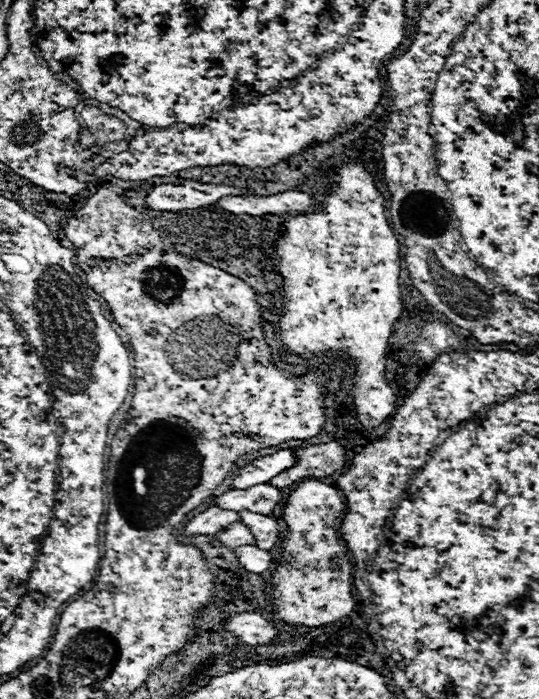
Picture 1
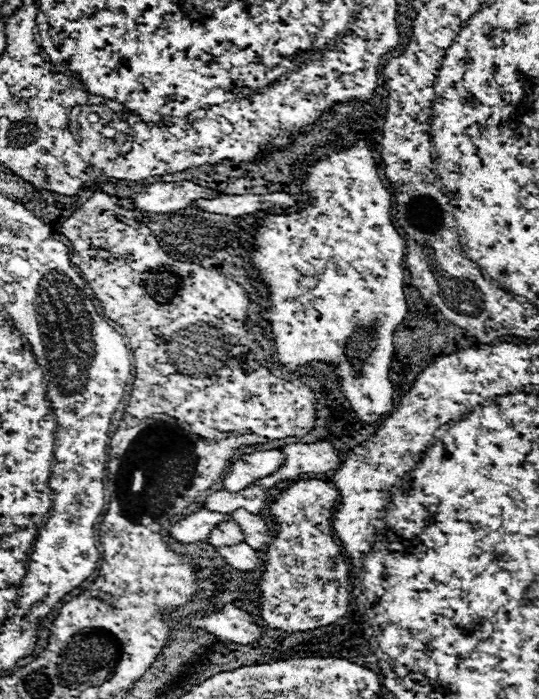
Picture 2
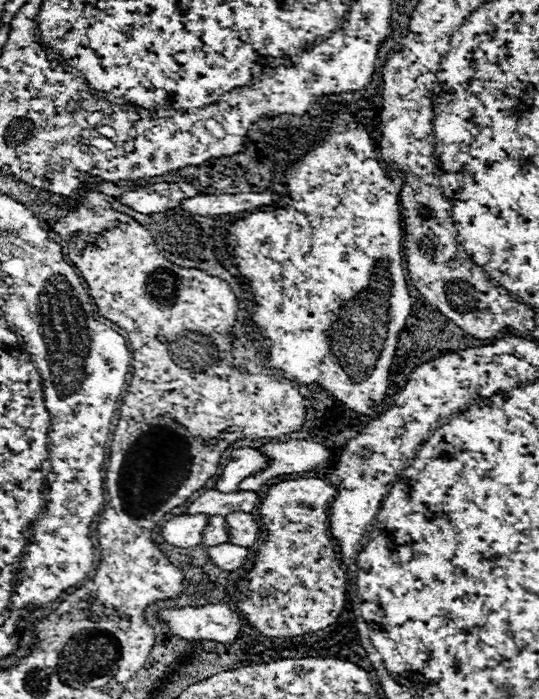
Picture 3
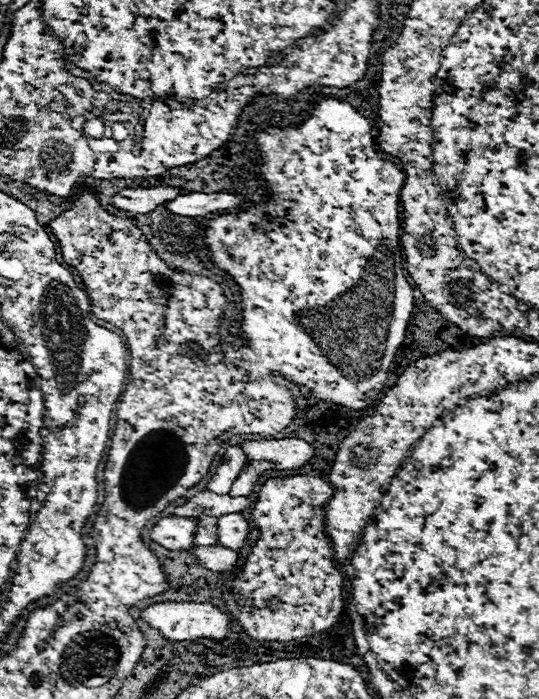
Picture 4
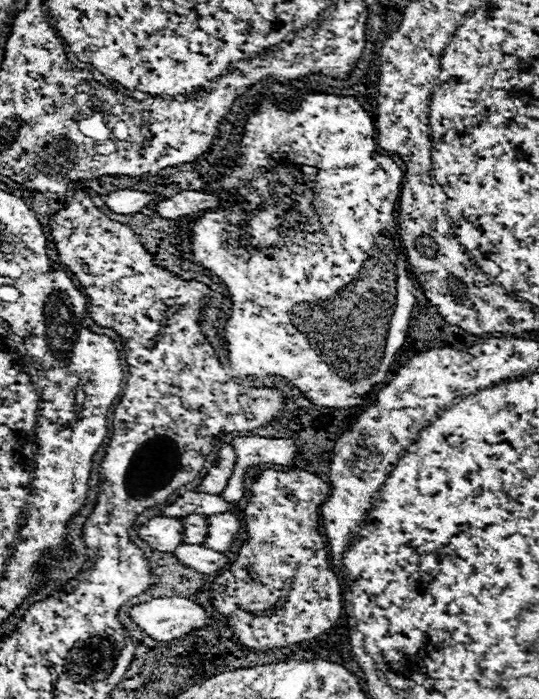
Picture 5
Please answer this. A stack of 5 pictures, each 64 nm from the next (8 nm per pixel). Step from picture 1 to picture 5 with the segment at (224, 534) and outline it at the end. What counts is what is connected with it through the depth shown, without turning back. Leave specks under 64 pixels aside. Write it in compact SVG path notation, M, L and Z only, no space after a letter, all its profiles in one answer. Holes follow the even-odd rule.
M190 516L190 518L180 518L184 524L184 542L186 544L202 544L206 538L206 526L208 518L206 516Z

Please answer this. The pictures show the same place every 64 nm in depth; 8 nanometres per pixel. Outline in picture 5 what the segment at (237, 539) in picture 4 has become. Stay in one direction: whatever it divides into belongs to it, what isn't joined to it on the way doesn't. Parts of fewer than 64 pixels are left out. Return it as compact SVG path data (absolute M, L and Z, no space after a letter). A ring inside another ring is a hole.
M222 512L222 516L208 516L208 536L202 546L216 552L226 552L230 550L240 530L242 522L230 512Z

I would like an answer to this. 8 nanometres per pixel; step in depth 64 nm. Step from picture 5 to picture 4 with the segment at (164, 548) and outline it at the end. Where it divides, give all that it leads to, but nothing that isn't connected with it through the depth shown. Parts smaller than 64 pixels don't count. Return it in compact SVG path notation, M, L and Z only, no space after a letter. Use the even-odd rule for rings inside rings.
M168 516L160 518L152 528L150 528L150 540L160 544L166 550L182 550L190 548L194 542L194 530L196 530L196 520L178 520L178 516Z

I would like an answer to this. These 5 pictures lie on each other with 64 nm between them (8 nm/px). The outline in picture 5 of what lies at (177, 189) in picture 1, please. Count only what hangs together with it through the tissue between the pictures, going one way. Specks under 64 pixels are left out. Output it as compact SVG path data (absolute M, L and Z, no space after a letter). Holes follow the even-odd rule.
M116 190L102 198L104 198L104 204L112 212L134 214L134 212L140 212L142 208L146 208L146 204L150 204L154 194L146 194L146 192L138 192L138 190Z

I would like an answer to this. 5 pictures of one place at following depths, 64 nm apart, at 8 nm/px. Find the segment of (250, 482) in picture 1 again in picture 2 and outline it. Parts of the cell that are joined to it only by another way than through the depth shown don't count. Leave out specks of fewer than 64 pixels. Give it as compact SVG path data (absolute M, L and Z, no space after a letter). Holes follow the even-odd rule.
M254 450L250 454L242 454L232 462L230 470L224 478L224 490L238 492L250 486L252 480L268 476L268 472L276 472L282 464L284 456L278 450Z

